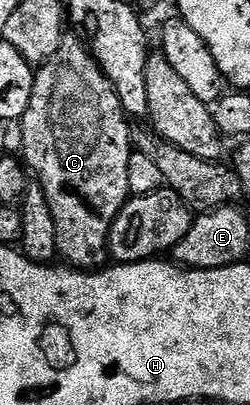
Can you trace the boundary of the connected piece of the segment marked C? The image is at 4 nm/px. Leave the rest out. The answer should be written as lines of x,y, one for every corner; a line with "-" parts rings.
65,36
60,41
58,52
54,52
51,60
35,71
34,88
22,119
24,127
20,130
20,138
24,141
23,161
33,175
36,173
40,177
38,185
50,204
50,212
54,212
59,257
73,268
90,270
103,267
109,261
108,233
130,197
128,169
134,147
133,127
118,100
114,84
110,84
91,49
81,42
72,36

